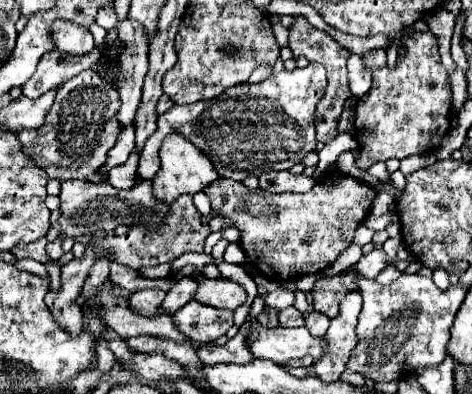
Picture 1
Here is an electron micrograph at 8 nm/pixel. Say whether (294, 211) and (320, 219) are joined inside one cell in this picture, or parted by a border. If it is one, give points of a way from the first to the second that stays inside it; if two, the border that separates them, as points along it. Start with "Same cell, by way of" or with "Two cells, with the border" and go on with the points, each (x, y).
Same cell, by way of (307, 213)

